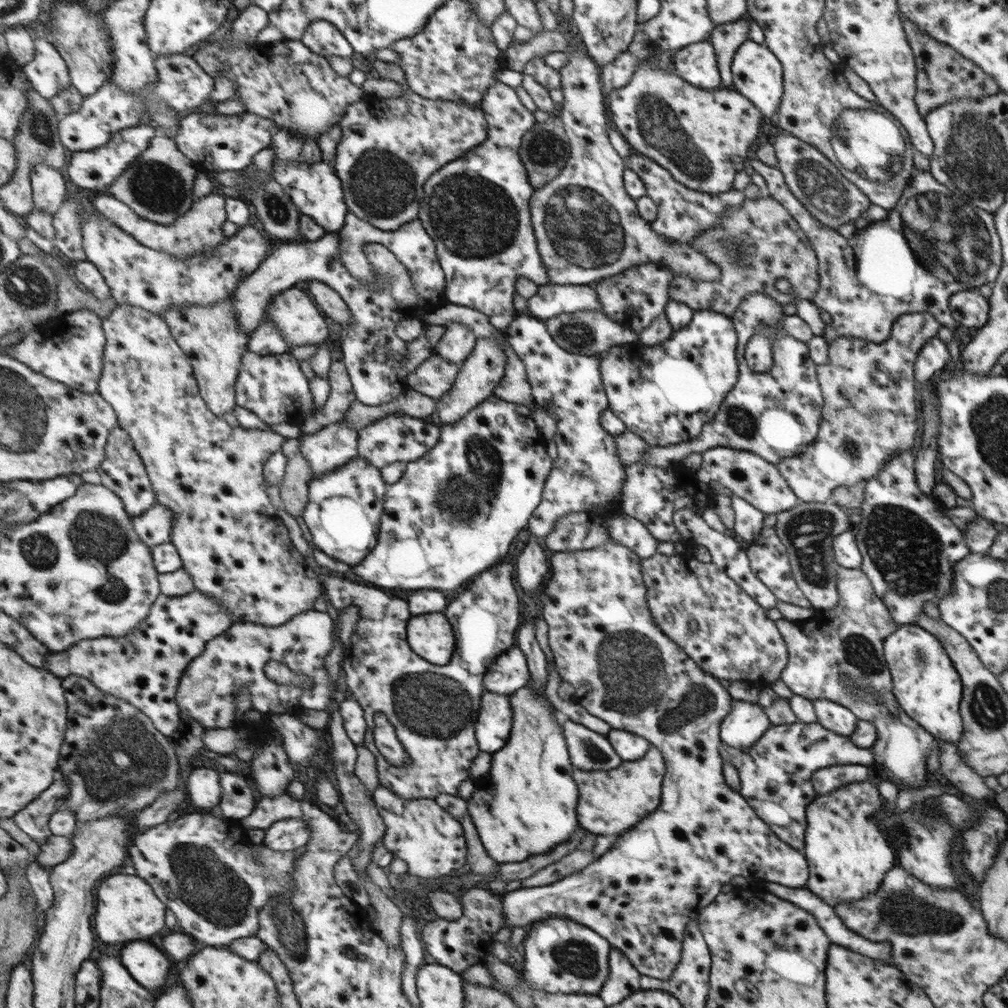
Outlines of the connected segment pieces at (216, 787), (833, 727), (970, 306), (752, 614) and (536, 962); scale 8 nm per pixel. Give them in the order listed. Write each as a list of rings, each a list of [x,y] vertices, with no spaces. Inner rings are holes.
[[[200,766],[190,772],[185,784],[189,800],[199,808],[213,808],[221,804],[224,787],[217,770]]]
[[[826,699],[809,701],[813,705],[816,723],[826,730],[848,737],[855,731],[857,718],[844,706]]]
[[[978,290],[961,291],[948,298],[948,311],[951,318],[968,328],[979,328],[987,324],[989,318],[987,299]]]
[[[652,554],[641,561],[645,588],[649,590],[652,619],[673,642],[708,675],[722,681],[771,684],[785,668],[785,644],[761,606],[743,588],[711,562],[683,558],[680,554]]]
[[[564,916],[533,921],[527,929],[519,944],[524,957],[521,981],[525,986],[551,994],[595,995],[600,992],[608,976],[608,953],[612,947],[608,939]]]

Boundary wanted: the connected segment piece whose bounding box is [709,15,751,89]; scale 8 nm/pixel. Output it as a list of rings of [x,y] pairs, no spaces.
[[[746,15],[735,22],[715,24],[710,33],[709,40],[719,63],[722,87],[732,88],[730,62],[737,47],[748,39],[750,19]]]

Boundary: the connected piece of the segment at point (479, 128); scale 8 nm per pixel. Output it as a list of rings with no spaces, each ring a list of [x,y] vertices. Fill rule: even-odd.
[[[403,85],[398,97],[374,98],[369,104],[371,118],[363,118],[363,100],[348,106],[342,126],[343,136],[333,166],[344,183],[344,195],[350,212],[372,223],[378,230],[391,231],[417,220],[425,180],[432,172],[451,161],[461,160],[487,138],[488,123],[479,108],[450,100],[429,100]]]

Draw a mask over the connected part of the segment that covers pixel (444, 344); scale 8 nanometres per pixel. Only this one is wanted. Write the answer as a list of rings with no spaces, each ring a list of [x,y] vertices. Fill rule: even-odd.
[[[449,322],[443,327],[443,334],[437,345],[432,348],[432,355],[459,365],[471,356],[476,345],[476,335],[458,322]]]

